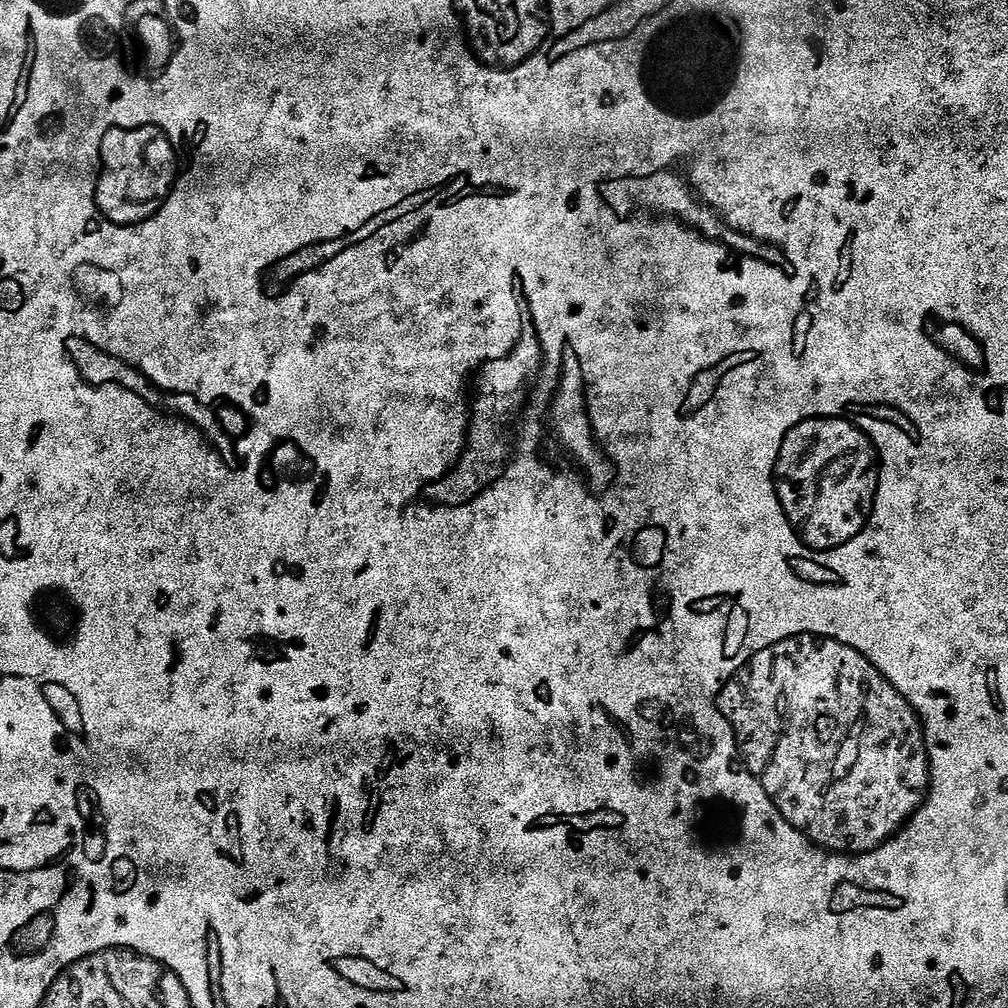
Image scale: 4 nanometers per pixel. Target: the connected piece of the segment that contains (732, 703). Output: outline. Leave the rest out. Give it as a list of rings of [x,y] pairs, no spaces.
[[[788,632],[788,636],[780,636],[780,640],[772,640],[772,644],[764,644],[764,648],[756,648],[756,652],[748,652],[724,680],[720,680],[720,688],[716,688],[716,696],[712,696],[712,712],[728,724],[728,736],[732,736],[732,764],[768,796],[768,804],[772,804],[772,812],[798,830],[818,850],[829,852],[835,856],[861,856],[878,846],[882,846],[891,836],[896,835],[907,824],[928,795],[928,751],[924,745],[924,727],[920,725],[920,717],[890,686],[890,682],[877,668],[865,658],[853,644],[828,636],[828,632]]]

